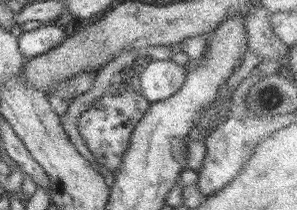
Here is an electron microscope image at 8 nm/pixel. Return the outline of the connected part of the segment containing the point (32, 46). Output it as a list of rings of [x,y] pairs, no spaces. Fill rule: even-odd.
[[[57,23],[42,24],[34,30],[22,31],[17,36],[19,51],[27,59],[53,50],[66,38],[63,28]]]

